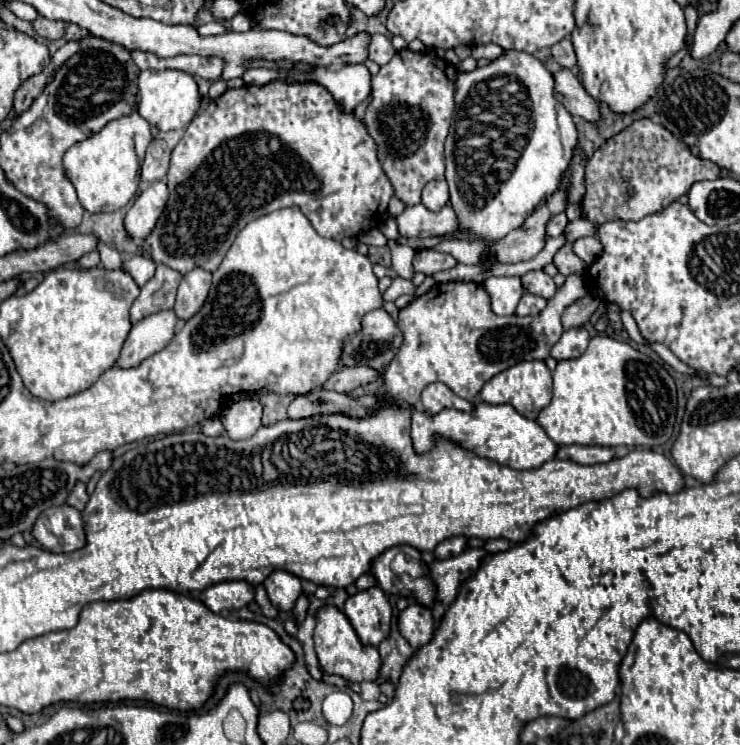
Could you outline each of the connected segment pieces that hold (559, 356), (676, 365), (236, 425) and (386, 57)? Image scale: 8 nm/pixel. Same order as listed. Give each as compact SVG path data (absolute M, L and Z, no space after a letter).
M580 327L580 329L568 329L560 337L560 341L552 347L550 355L556 361L576 359L576 357L580 357L586 351L588 343L590 343L590 335L588 335L588 331L584 327Z
M651 343L651 348L660 356L660 358L679 373L684 375L698 375L698 372L680 361L673 353L661 343Z
M242 399L226 407L220 415L226 437L248 439L262 425L262 405L254 399Z
M380 33L372 35L370 39L372 39L372 41L370 41L370 45L368 45L368 59L374 61L374 63L378 63L380 67L386 65L386 63L394 57L396 49L394 49L392 43L390 43L384 35L380 35Z

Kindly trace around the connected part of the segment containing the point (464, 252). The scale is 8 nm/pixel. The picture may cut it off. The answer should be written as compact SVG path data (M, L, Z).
M470 239L466 241L444 241L440 245L436 245L438 251L450 253L452 257L456 257L458 263L466 263L466 265L474 265L480 263L480 251L484 251L484 243L472 243Z

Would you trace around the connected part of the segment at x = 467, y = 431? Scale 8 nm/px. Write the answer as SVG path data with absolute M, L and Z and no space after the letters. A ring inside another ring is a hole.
M476 403L472 413L462 413L456 409L444 409L436 415L418 411L412 407L412 441L418 453L432 449L434 437L446 437L460 443L464 449L474 451L480 457L488 457L500 465L508 465L512 469L538 469L546 461L552 461L558 453L558 445L546 435L546 431L532 419L514 411L508 405L488 405Z

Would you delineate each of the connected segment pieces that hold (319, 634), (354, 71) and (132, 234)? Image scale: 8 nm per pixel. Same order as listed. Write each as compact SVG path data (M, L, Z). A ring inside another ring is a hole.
M334 605L320 607L318 613L316 613L314 649L316 649L316 655L320 659L322 671L326 671L326 673L340 675L340 677L344 677L346 681L352 681L352 683L376 681L376 677L378 677L378 671L380 671L380 665L382 665L378 649L362 645L354 627L350 625L348 617L342 611L338 611Z
M358 63L358 65L344 65L342 69L328 69L328 67L316 67L316 69L310 69L310 67L292 67L292 69L266 69L266 67L260 67L260 69L248 69L244 73L244 83L246 85L266 85L270 81L314 81L314 83L320 83L322 87L326 87L332 97L336 99L336 103L344 109L344 111L354 111L358 103L362 103L370 91L372 91L372 85L370 85L370 71L366 69L364 63Z
M162 181L150 183L126 213L124 227L126 227L128 239L144 241L156 227L164 207L166 207L166 201L168 201L166 183L162 183Z

